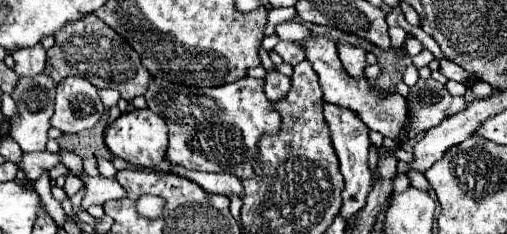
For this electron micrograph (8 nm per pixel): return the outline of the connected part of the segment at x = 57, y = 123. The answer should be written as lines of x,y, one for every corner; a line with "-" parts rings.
67,76
57,84
57,102
51,126
65,134
77,134
97,124
105,106
99,100
97,88
85,78

